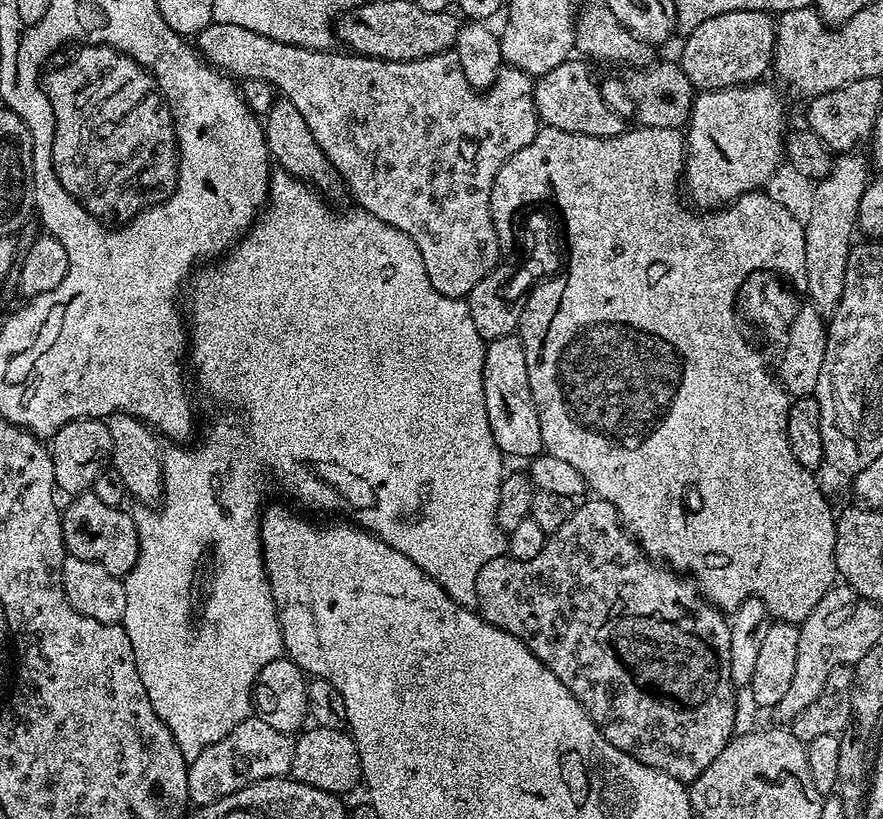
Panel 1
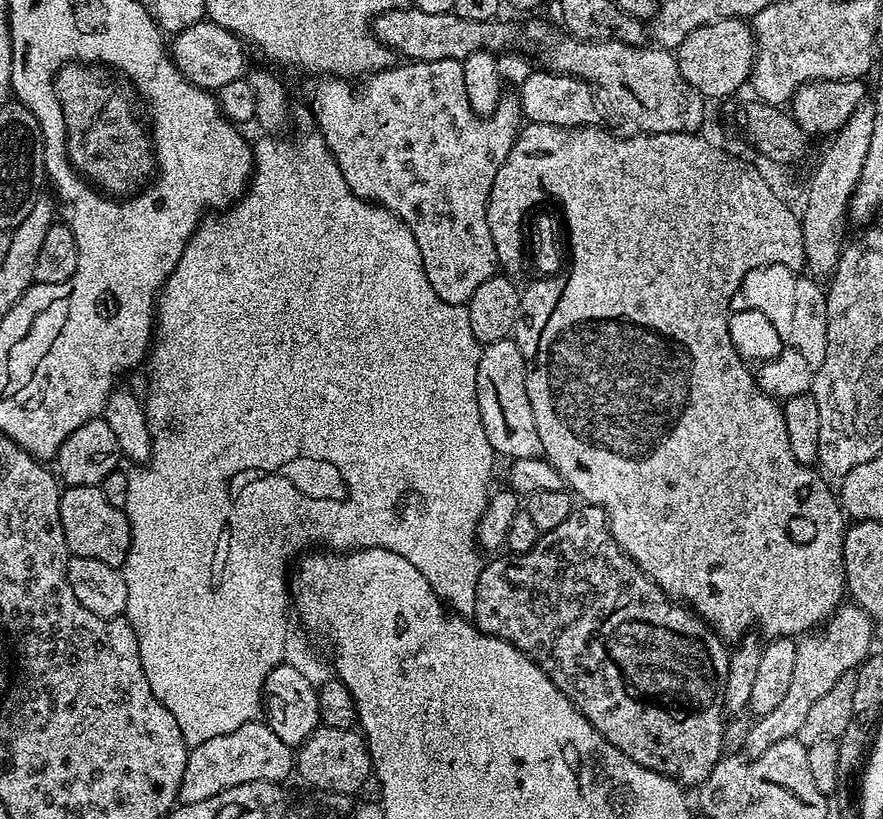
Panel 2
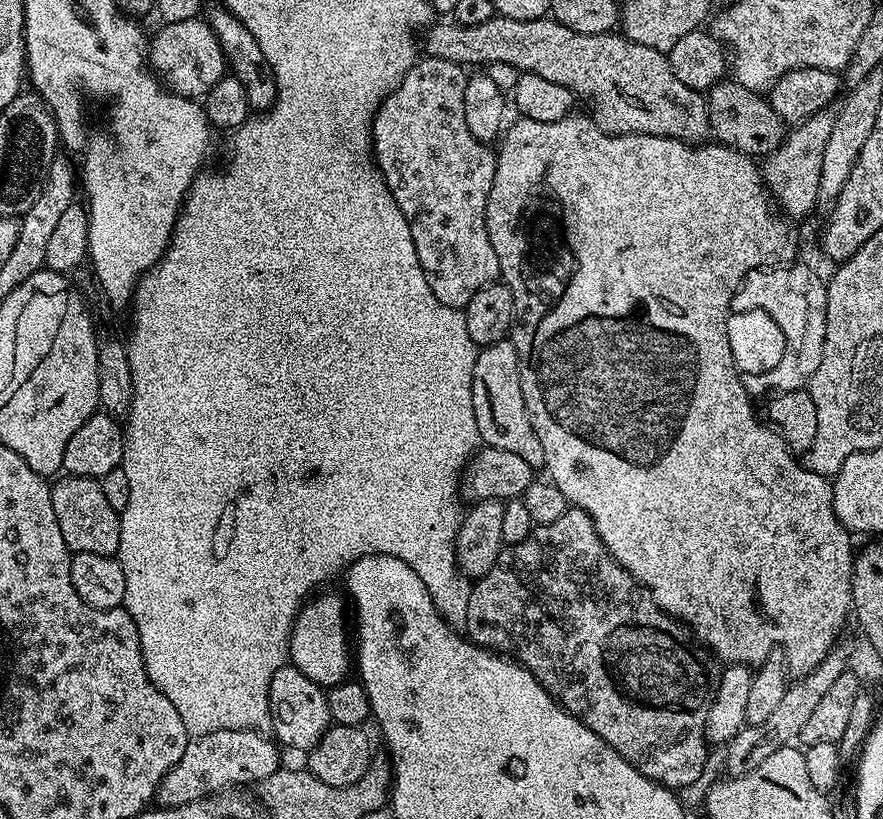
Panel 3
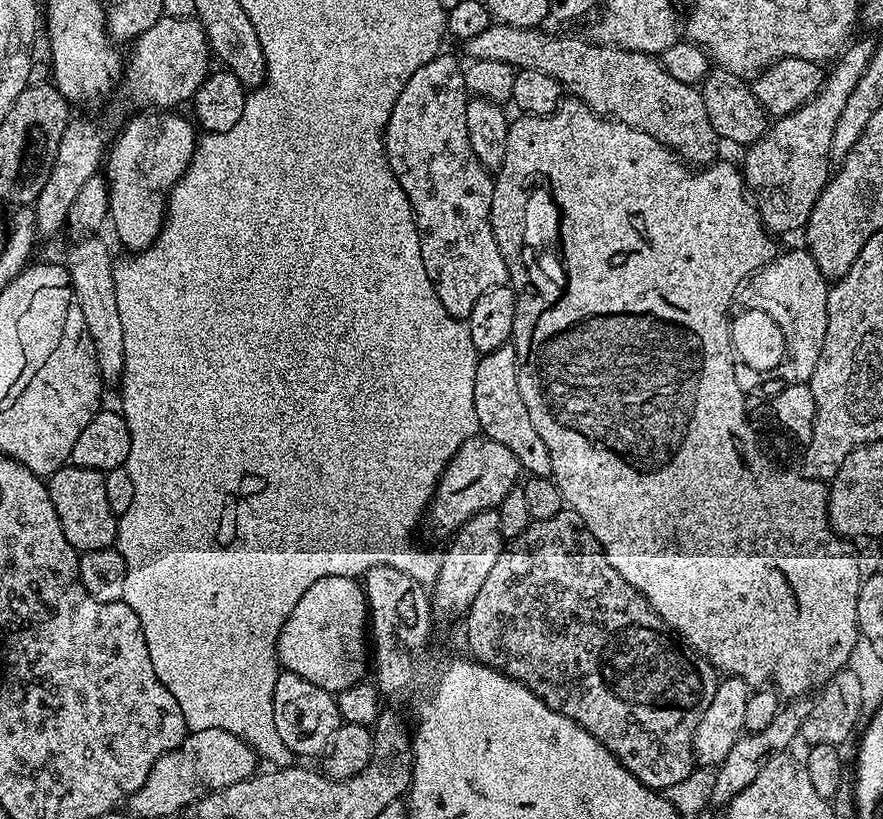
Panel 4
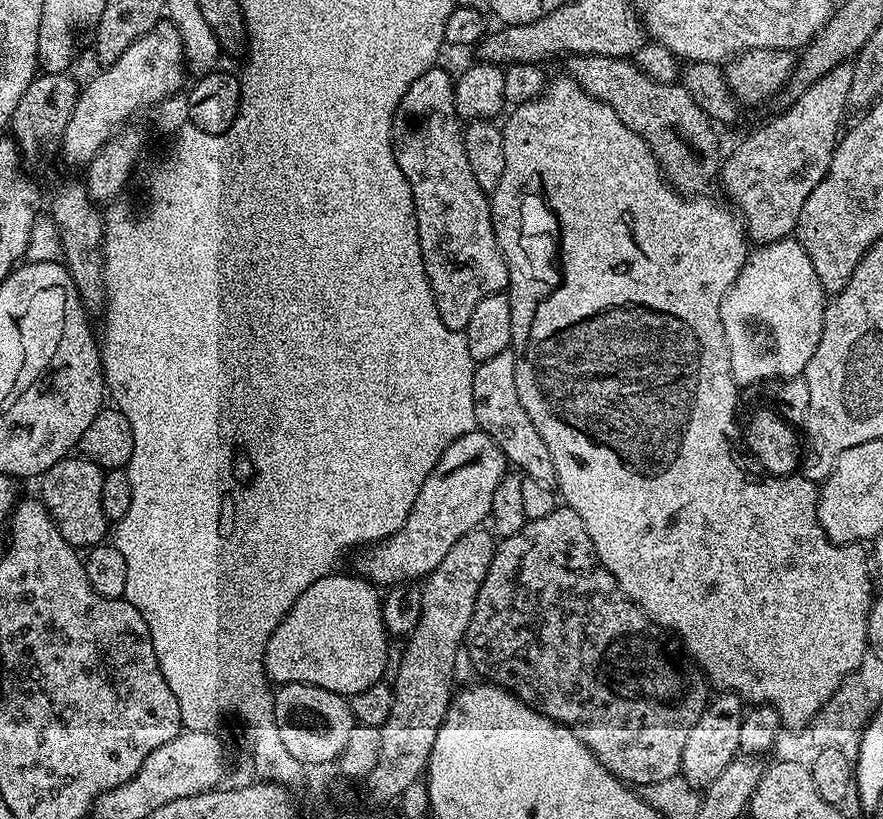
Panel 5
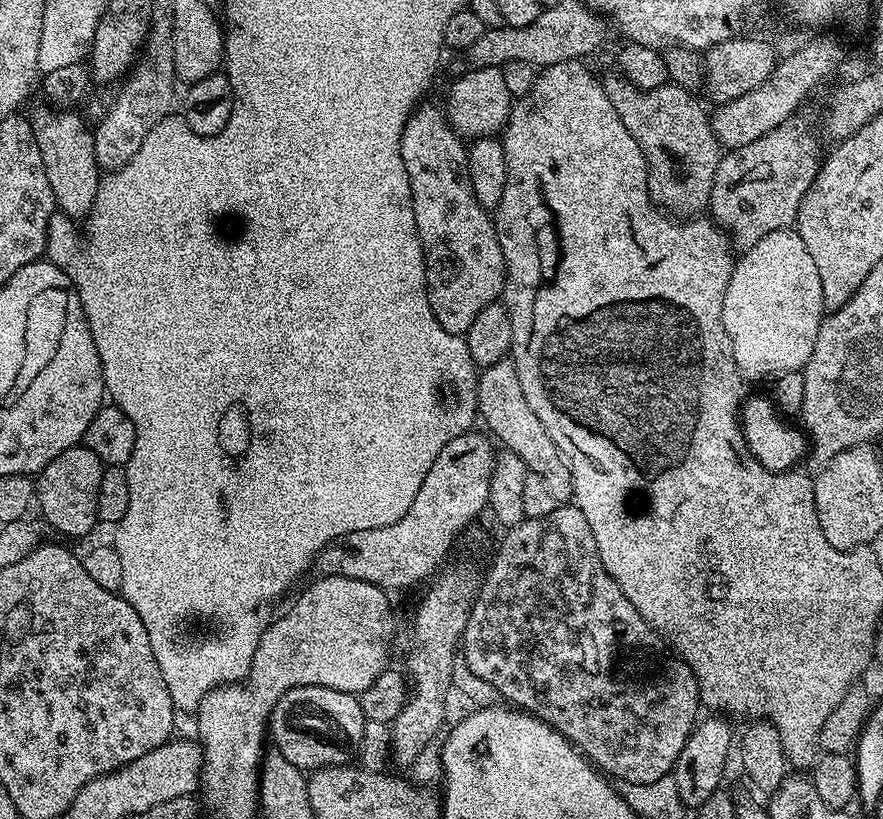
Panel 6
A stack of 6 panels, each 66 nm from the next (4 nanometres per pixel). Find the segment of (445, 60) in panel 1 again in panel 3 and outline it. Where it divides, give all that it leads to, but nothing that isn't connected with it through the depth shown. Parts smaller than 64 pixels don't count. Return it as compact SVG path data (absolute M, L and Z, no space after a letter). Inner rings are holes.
M207 19L195 20L169 20L156 32L156 37L151 37L146 48L146 60L153 72L162 81L165 88L177 92L180 96L189 98L203 98L219 80L226 75L226 61L222 54L222 46L218 46L218 38L214 38L214 30L210 30ZM442 58L417 59L416 65L402 78L402 82L382 102L382 106L376 112L372 123L372 143L374 145L374 163L384 176L386 186L392 192L393 198L398 202L402 214L406 214L406 222L410 222L410 234L414 238L414 250L418 250L418 262L426 274L426 282L430 282L430 290L434 290L434 298L438 302L446 302L446 306L463 310L487 284L493 283L500 276L498 266L498 254L494 254L494 246L490 246L490 234L486 230L486 206L490 198L490 186L494 186L494 174L496 173L496 152L485 141L479 140L470 132L470 126L466 126L466 110L464 109L464 91L468 76L461 65L454 62L446 62Z

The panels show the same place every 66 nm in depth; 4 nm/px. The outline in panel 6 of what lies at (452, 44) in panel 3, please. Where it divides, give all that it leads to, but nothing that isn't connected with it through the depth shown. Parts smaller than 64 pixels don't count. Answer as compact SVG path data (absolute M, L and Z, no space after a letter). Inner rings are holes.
M623 76L603 77L602 83L614 110L618 110L618 118L622 118L622 126L630 130L630 134L640 144L642 154L648 163L648 193L653 204L661 210L667 210L680 218L692 218L709 207L712 202L714 174L718 170L718 162L722 155L722 145L712 130L709 113L695 99L693 93L679 88L674 83L666 83L654 90L642 90L628 83Z

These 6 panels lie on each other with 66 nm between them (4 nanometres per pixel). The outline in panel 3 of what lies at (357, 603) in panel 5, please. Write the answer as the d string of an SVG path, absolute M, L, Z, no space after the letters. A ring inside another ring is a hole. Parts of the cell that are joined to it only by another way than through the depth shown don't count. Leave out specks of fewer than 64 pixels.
M328 592L317 600L309 599L296 613L296 621L292 624L292 637L288 639L291 667L306 674L306 678L310 678L325 690L335 684L344 683L354 668L354 652L350 647L350 612L346 607L345 597L340 596Z

